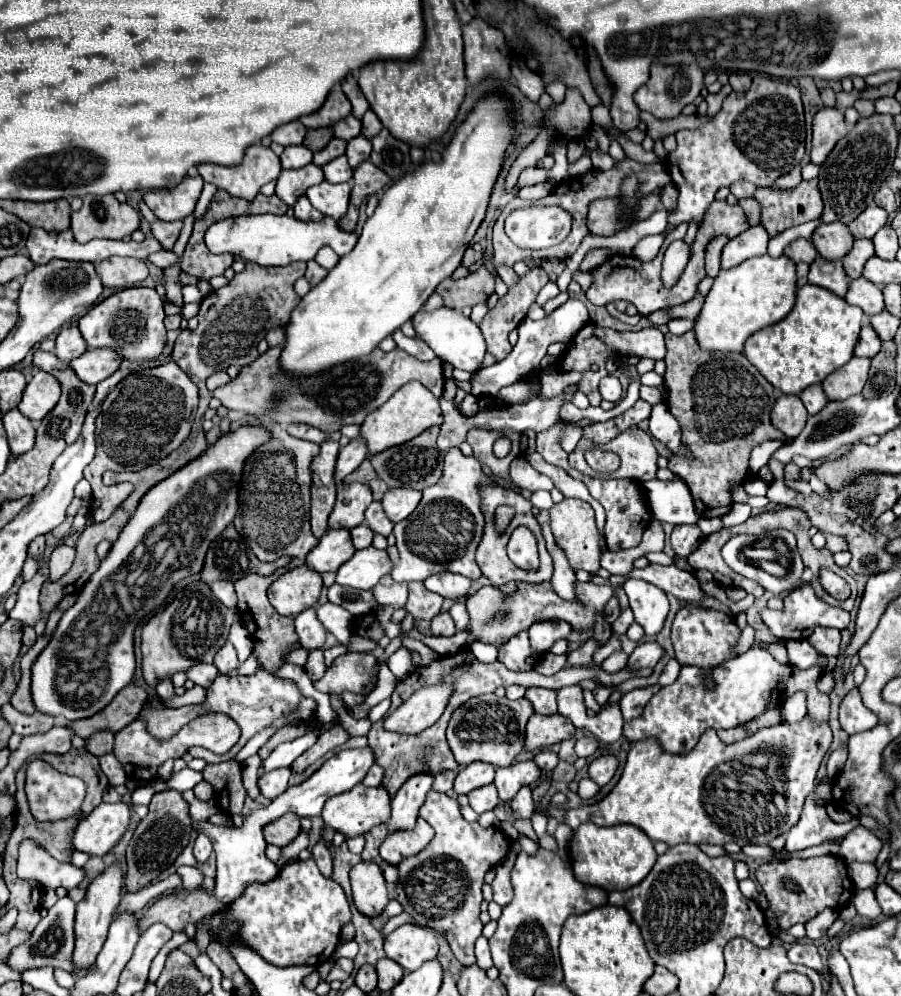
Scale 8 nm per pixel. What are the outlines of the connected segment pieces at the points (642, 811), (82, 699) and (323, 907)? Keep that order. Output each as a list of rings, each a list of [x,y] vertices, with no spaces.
[[[804,717],[800,723],[780,723],[776,727],[760,729],[752,737],[724,745],[714,729],[706,729],[698,745],[686,755],[672,755],[658,749],[656,739],[644,739],[632,745],[628,751],[628,761],[624,765],[622,777],[616,787],[598,803],[568,809],[566,823],[572,829],[578,829],[580,823],[592,821],[596,825],[612,827],[620,823],[634,825],[642,829],[652,841],[662,841],[668,847],[678,843],[690,845],[726,845],[736,841],[740,847],[748,843],[768,845],[774,837],[788,833],[798,823],[802,805],[808,793],[814,789],[816,771],[820,761],[828,753],[832,743],[832,731],[828,725],[814,725]]]
[[[242,425],[236,431],[228,431],[220,435],[218,441],[202,453],[202,457],[196,457],[196,461],[190,461],[190,465],[184,465],[178,473],[172,473],[166,481],[160,481],[154,489],[150,489],[150,493],[146,493],[146,497],[138,503],[134,517],[130,517],[130,521],[122,527],[120,537],[110,547],[110,553],[90,575],[76,603],[62,615],[50,643],[34,661],[32,701],[36,711],[78,721],[102,711],[120,689],[130,685],[136,671],[136,625],[140,625],[142,615],[148,615],[148,609],[164,607],[178,581],[202,571],[210,543],[238,513],[238,491],[246,457],[250,457],[250,453],[266,441],[270,441],[270,431],[264,425]]]
[[[314,859],[290,861],[274,881],[248,885],[242,899],[230,905],[230,913],[230,921],[242,921],[242,941],[250,941],[266,961],[280,967],[328,961],[340,941],[342,927],[352,921],[344,889],[326,879]]]

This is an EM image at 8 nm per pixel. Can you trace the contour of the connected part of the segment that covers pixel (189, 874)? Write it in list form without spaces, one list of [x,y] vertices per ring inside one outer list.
[[[182,865],[180,869],[178,869],[178,873],[182,875],[182,885],[178,887],[178,889],[194,889],[196,885],[200,885],[202,883],[202,879],[204,879],[204,873],[196,867],[196,865]]]

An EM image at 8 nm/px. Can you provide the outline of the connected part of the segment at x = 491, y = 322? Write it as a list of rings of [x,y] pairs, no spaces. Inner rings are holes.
[[[532,269],[530,273],[522,275],[518,287],[510,289],[508,295],[500,299],[498,305],[488,311],[488,315],[480,323],[488,353],[492,353],[496,361],[502,361],[512,351],[512,345],[508,343],[508,333],[520,325],[520,321],[526,317],[528,307],[534,303],[538,291],[548,281],[550,279],[544,269]]]

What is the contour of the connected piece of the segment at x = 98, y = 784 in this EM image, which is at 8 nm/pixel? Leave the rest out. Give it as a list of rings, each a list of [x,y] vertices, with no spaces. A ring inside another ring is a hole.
[[[84,747],[80,749],[70,749],[70,753],[64,755],[54,755],[54,753],[42,753],[40,755],[44,761],[48,761],[52,767],[56,767],[62,773],[68,775],[76,775],[86,783],[86,799],[82,805],[84,813],[90,813],[94,807],[98,807],[102,803],[102,793],[108,787],[104,773],[100,771],[100,763],[98,757],[94,757],[92,753],[88,753]]]

